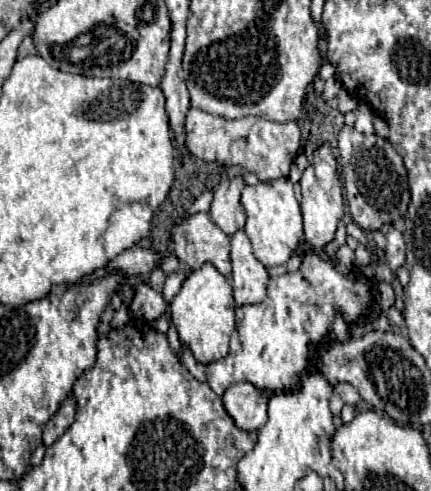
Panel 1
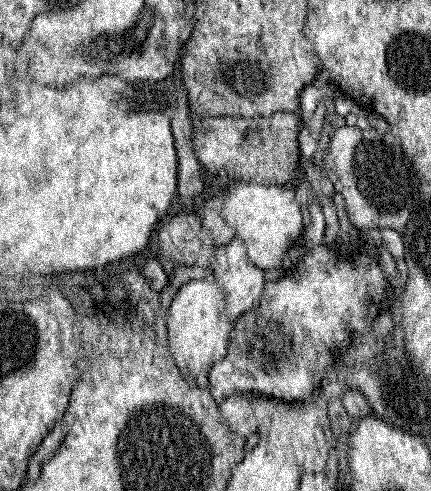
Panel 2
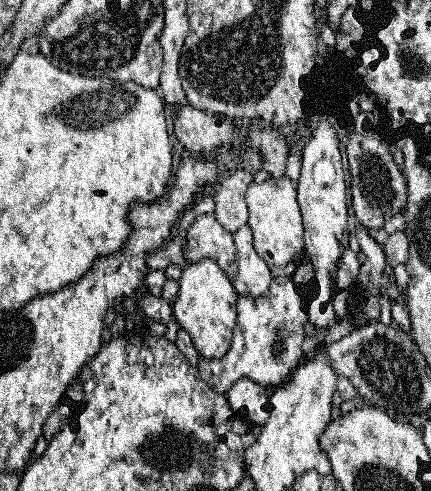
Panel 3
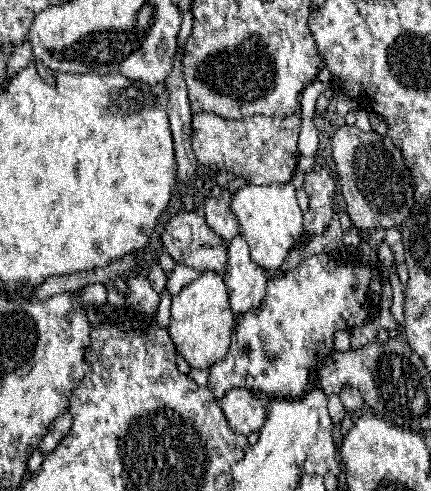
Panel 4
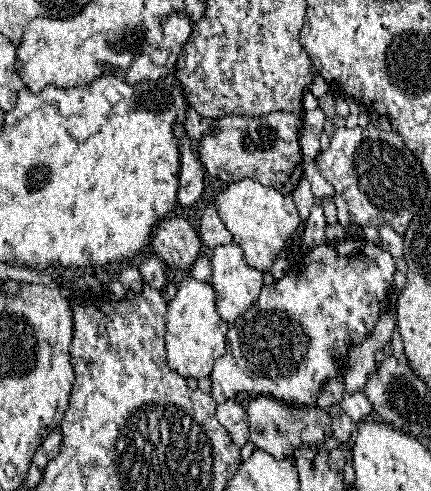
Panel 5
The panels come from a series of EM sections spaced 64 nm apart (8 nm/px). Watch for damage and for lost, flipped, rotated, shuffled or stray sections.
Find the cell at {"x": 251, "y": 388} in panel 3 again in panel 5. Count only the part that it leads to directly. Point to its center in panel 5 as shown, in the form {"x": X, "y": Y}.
{"x": 232, "y": 414}

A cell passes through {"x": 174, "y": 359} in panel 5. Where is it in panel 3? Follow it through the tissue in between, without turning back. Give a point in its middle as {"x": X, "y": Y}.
{"x": 206, "y": 308}

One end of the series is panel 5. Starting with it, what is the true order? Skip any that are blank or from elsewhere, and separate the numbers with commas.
5, 2, 4, 1, 3

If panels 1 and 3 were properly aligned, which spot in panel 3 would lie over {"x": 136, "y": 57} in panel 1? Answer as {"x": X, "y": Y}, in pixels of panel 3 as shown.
{"x": 136, "y": 57}

